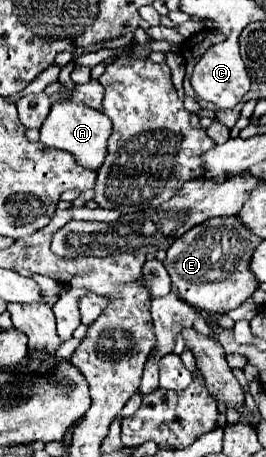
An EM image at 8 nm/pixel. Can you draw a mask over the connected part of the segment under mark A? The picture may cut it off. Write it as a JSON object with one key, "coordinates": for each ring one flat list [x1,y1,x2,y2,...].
{"coordinates":[[62,101,52,105,46,121,42,123,40,141,48,147,70,151,78,159,78,163,82,163,82,167,98,169,106,157,106,141,110,131,112,131,112,121,102,111,96,111,82,103]]}

